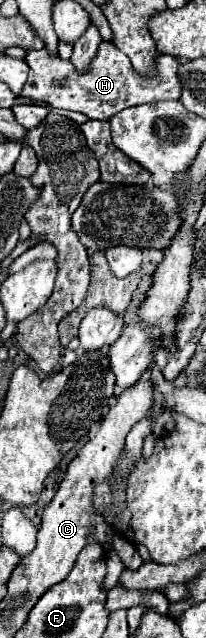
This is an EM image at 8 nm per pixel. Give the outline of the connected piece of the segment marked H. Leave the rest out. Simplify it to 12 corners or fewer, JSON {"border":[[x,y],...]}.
{"border":[[112,42],[88,72],[26,50],[22,98],[110,120],[178,100],[180,60],[156,56],[140,76]]}

